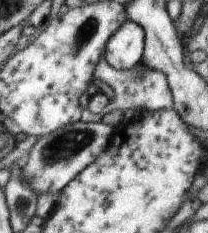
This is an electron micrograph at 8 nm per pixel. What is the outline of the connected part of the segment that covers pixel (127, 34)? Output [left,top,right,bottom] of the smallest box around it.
[104,19,144,70]

